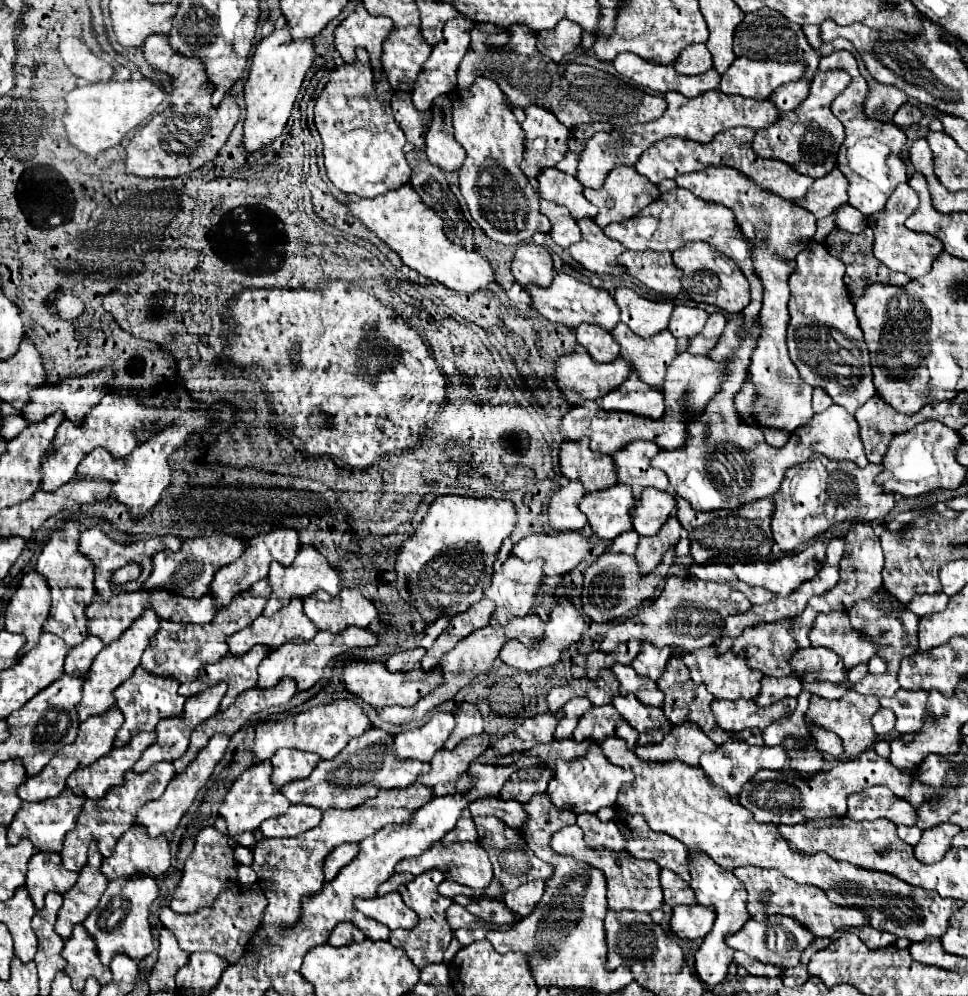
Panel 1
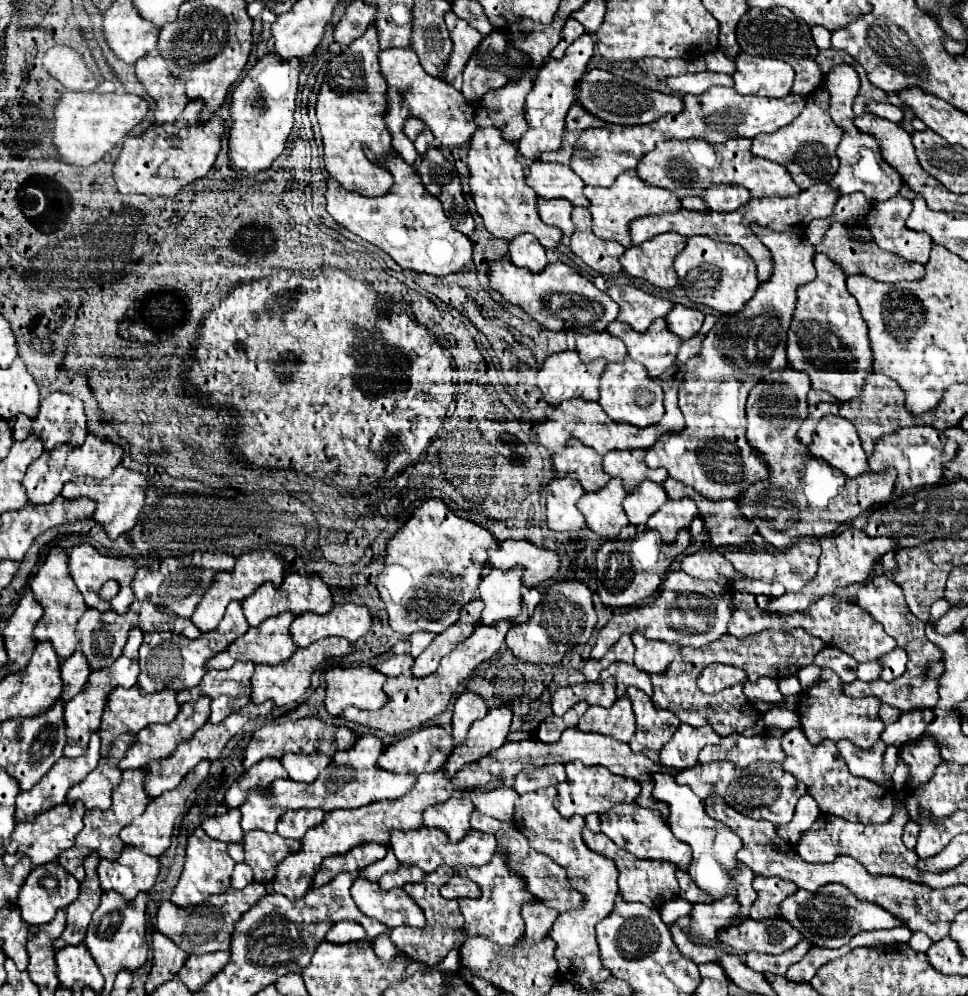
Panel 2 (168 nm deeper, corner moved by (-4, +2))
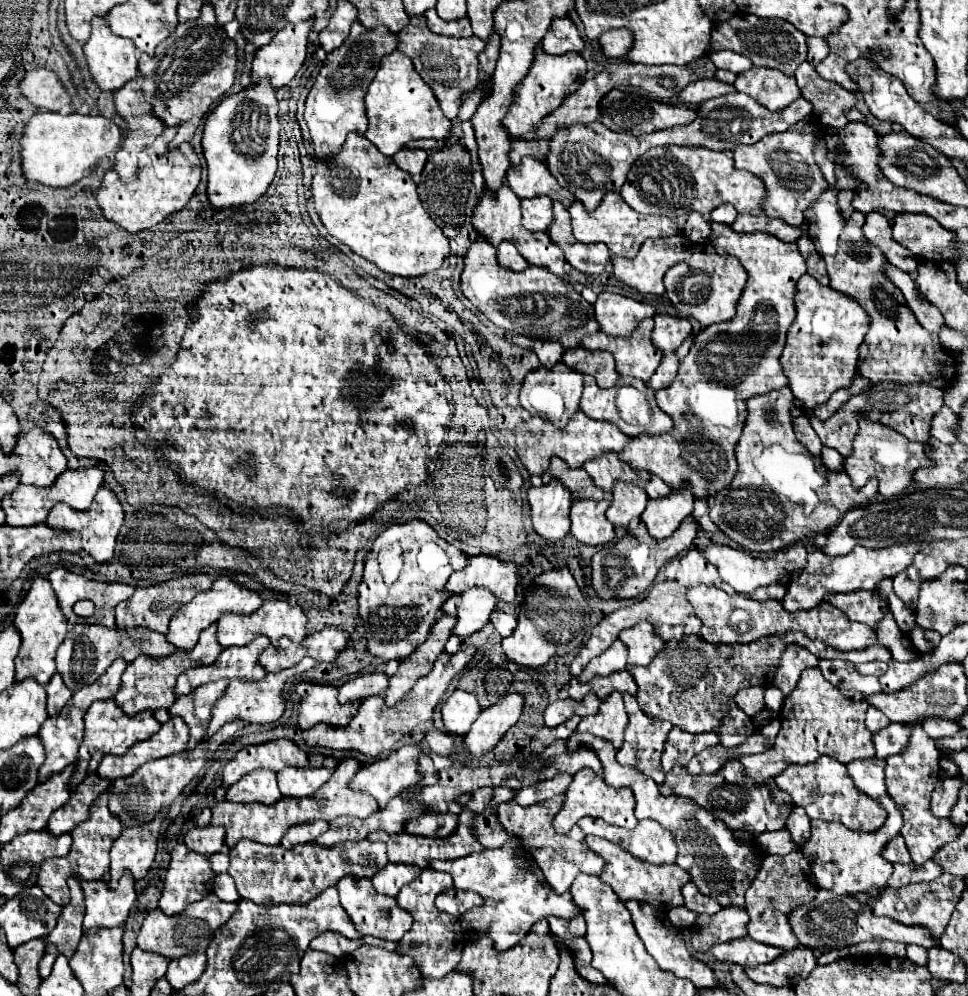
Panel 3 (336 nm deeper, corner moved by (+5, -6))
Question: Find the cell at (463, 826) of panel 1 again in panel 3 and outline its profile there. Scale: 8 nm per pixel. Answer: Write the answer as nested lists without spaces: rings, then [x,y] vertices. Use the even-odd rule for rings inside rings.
[[[454,802],[454,804],[450,804],[450,808],[448,808],[446,814],[422,814],[422,816],[418,816],[418,818],[410,818],[410,820],[404,824],[404,832],[416,834],[416,836],[446,838],[446,836],[452,834],[452,830],[456,828],[460,810],[462,810],[462,808]]]

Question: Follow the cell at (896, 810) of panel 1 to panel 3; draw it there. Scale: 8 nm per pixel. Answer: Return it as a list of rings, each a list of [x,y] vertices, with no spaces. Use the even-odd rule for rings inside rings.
[[[822,756],[812,764],[798,766],[790,764],[780,776],[774,778],[780,790],[788,792],[794,800],[796,806],[802,806],[812,820],[836,820],[842,822],[848,830],[858,830],[858,832],[876,832],[880,826],[884,826],[888,812],[876,802],[874,798],[868,798],[868,794],[862,794],[856,790],[856,784],[852,778],[846,776],[846,766],[840,764],[836,758]]]

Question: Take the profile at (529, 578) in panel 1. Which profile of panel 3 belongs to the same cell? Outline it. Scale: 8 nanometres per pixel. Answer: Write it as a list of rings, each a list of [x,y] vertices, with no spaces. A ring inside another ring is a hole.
[[[468,588],[460,594],[460,602],[456,606],[456,626],[452,634],[458,638],[466,638],[478,632],[484,624],[488,624],[490,614],[494,612],[496,598],[482,588]]]

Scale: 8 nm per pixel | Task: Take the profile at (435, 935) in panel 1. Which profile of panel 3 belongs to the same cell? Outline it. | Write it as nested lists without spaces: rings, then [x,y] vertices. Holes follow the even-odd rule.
[[[422,870],[422,874],[412,884],[404,886],[400,890],[400,894],[396,896],[400,908],[408,910],[414,918],[410,932],[406,932],[404,938],[398,942],[398,946],[400,946],[398,952],[410,956],[416,962],[416,966],[420,968],[422,976],[430,976],[430,978],[444,978],[448,972],[452,972],[460,962],[462,948],[466,944],[466,938],[460,930],[460,920],[436,910],[436,906],[434,906],[434,898],[448,888],[452,888],[450,874],[436,872],[436,870]]]

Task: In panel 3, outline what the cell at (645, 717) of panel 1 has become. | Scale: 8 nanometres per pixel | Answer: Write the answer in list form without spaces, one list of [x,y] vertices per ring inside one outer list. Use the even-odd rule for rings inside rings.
[[[622,694],[622,696],[624,696],[624,704],[626,704],[628,716],[630,716],[630,722],[626,726],[624,744],[620,746],[620,750],[616,754],[616,760],[622,766],[634,766],[636,770],[640,770],[648,778],[652,778],[656,784],[662,784],[664,782],[664,770],[660,766],[660,756],[664,752],[664,742],[667,740],[668,732],[672,730],[672,724],[646,716],[640,710],[640,706],[638,706],[638,702],[636,702],[634,696],[630,696],[630,694]]]

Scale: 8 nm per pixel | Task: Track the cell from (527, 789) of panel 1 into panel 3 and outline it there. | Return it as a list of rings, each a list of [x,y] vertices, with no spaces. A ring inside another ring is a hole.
[[[558,774],[554,780],[538,782],[538,802],[554,798],[556,794],[564,794],[564,790],[570,786],[572,776],[570,774]]]

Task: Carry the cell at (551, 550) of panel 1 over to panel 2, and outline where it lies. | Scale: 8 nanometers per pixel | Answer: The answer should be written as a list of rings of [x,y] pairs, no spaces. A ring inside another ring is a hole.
[[[505,540],[493,550],[489,550],[487,564],[493,568],[513,568],[515,564],[525,566],[523,584],[539,586],[557,576],[561,568],[561,558],[555,550],[539,548],[529,540]]]

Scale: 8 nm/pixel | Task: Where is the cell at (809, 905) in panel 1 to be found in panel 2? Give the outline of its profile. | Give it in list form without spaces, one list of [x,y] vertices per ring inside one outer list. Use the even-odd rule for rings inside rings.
[[[825,884],[817,892],[809,890],[797,890],[797,894],[791,894],[781,902],[781,916],[791,922],[809,942],[815,946],[825,948],[841,948],[851,940],[851,936],[863,932],[863,930],[883,930],[883,928],[895,928],[903,922],[895,916],[891,916],[887,910],[883,910],[877,904],[859,902],[849,888],[841,884]]]

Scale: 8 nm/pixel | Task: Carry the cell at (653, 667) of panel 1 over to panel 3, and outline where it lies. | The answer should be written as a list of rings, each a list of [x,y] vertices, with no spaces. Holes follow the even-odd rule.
[[[642,621],[628,630],[623,630],[619,639],[630,650],[628,662],[638,666],[648,666],[648,662],[652,662],[652,658],[660,650],[664,650],[664,642],[656,638],[656,632],[652,630],[652,624],[648,621]]]

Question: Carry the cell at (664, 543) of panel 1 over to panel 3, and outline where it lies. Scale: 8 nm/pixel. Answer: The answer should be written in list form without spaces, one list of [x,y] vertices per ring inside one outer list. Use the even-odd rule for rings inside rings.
[[[682,486],[680,490],[672,490],[668,498],[650,500],[642,514],[642,522],[656,540],[668,538],[680,526],[680,522],[692,514],[692,504],[692,490],[688,490],[688,486]]]

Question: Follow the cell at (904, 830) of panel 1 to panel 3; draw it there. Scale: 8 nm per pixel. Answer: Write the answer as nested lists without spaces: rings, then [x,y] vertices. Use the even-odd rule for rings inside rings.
[[[900,834],[894,840],[890,840],[888,846],[884,846],[884,858],[888,862],[892,862],[892,864],[896,864],[896,862],[902,862],[902,864],[912,862],[910,854],[908,854],[908,848],[904,844],[904,838]]]

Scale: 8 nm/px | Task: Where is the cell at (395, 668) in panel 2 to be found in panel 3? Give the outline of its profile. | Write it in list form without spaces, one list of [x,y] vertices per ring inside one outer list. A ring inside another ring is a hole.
[[[370,672],[350,678],[346,684],[342,684],[338,690],[338,698],[342,704],[362,702],[370,696],[382,696],[386,686],[388,686],[388,676],[384,672]]]

